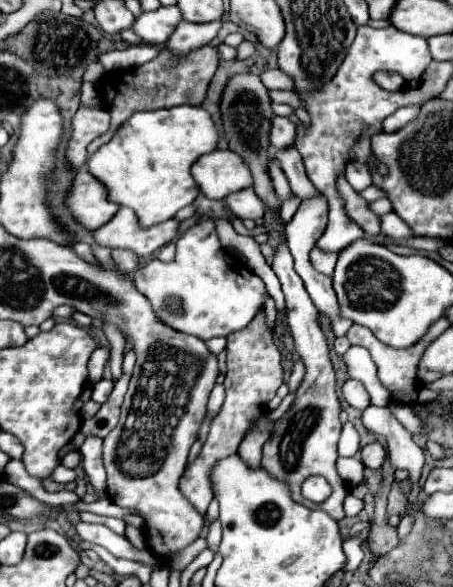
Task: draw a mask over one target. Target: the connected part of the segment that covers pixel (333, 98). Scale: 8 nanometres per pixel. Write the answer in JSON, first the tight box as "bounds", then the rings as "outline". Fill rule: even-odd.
{"bounds":[295,26,432,254],"outline":[[[359,26],[357,38],[353,40],[343,66],[337,70],[333,80],[321,90],[301,96],[307,102],[307,112],[311,116],[311,126],[297,126],[295,148],[303,156],[303,164],[313,186],[329,200],[329,222],[327,232],[317,240],[317,248],[323,252],[339,254],[345,246],[363,238],[361,228],[345,216],[343,200],[335,190],[335,178],[345,172],[345,164],[357,160],[371,166],[375,162],[371,154],[371,136],[381,132],[381,122],[385,116],[393,114],[397,108],[407,106],[405,90],[387,92],[373,82],[377,70],[395,70],[405,81],[416,79],[423,74],[432,62],[428,43],[421,36],[401,32],[393,26],[377,30],[371,26]],[[367,74],[367,76],[365,76]]]}

